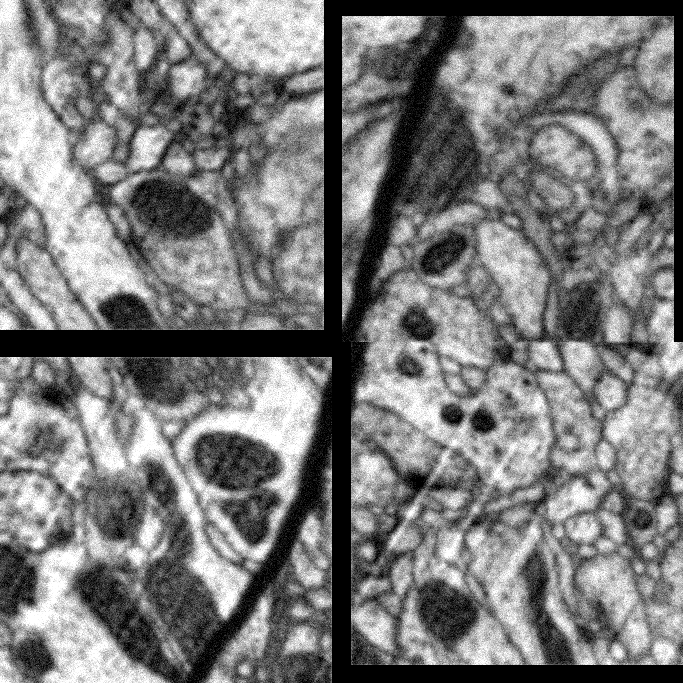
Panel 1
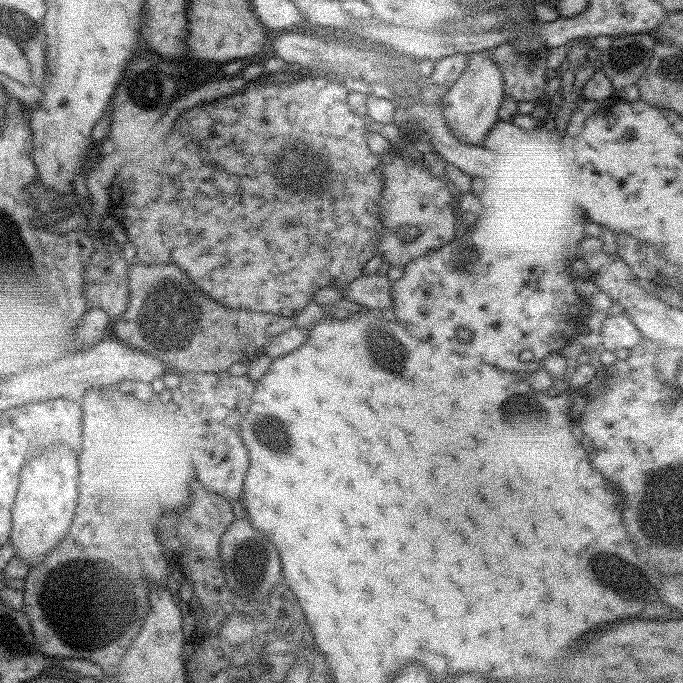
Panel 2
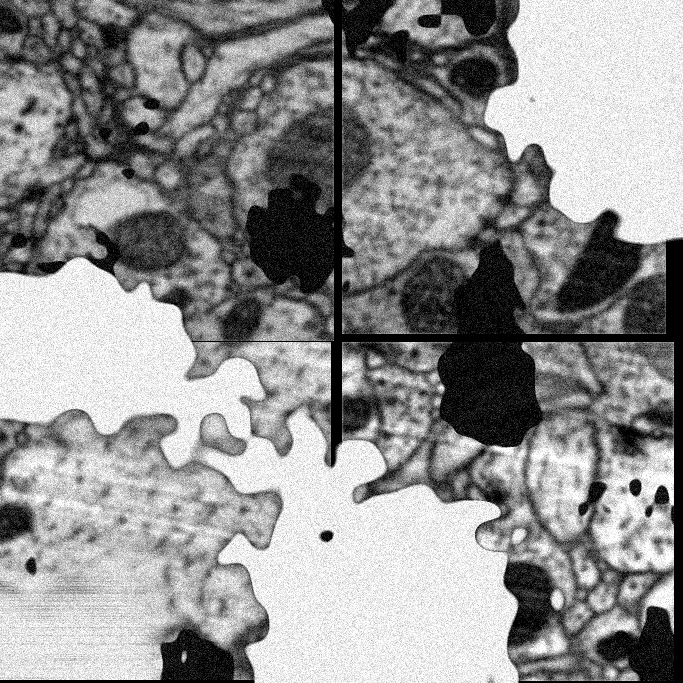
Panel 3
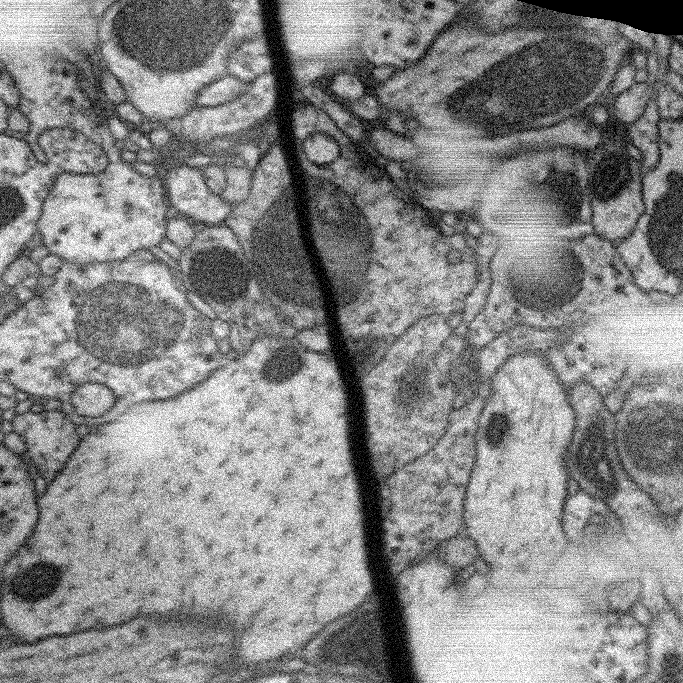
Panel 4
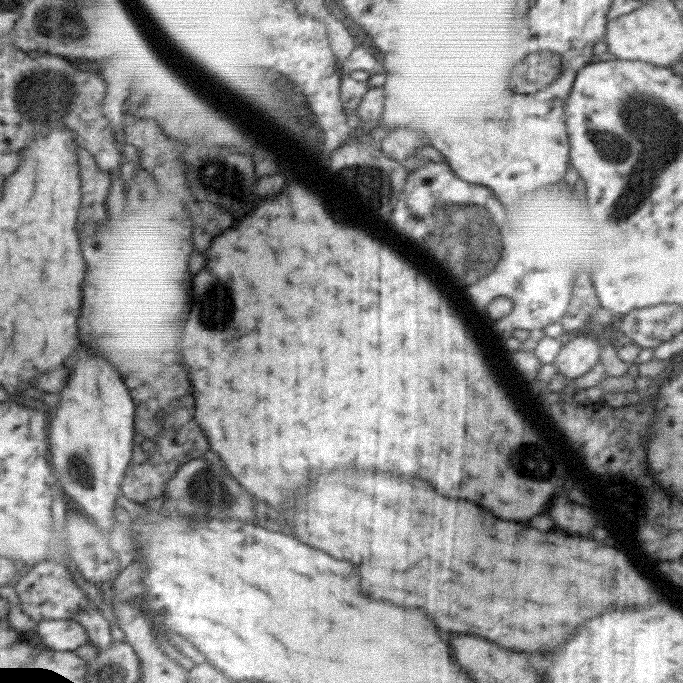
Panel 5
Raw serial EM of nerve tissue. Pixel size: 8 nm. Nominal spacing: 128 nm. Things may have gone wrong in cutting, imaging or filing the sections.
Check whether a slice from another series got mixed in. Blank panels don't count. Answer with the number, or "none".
1

